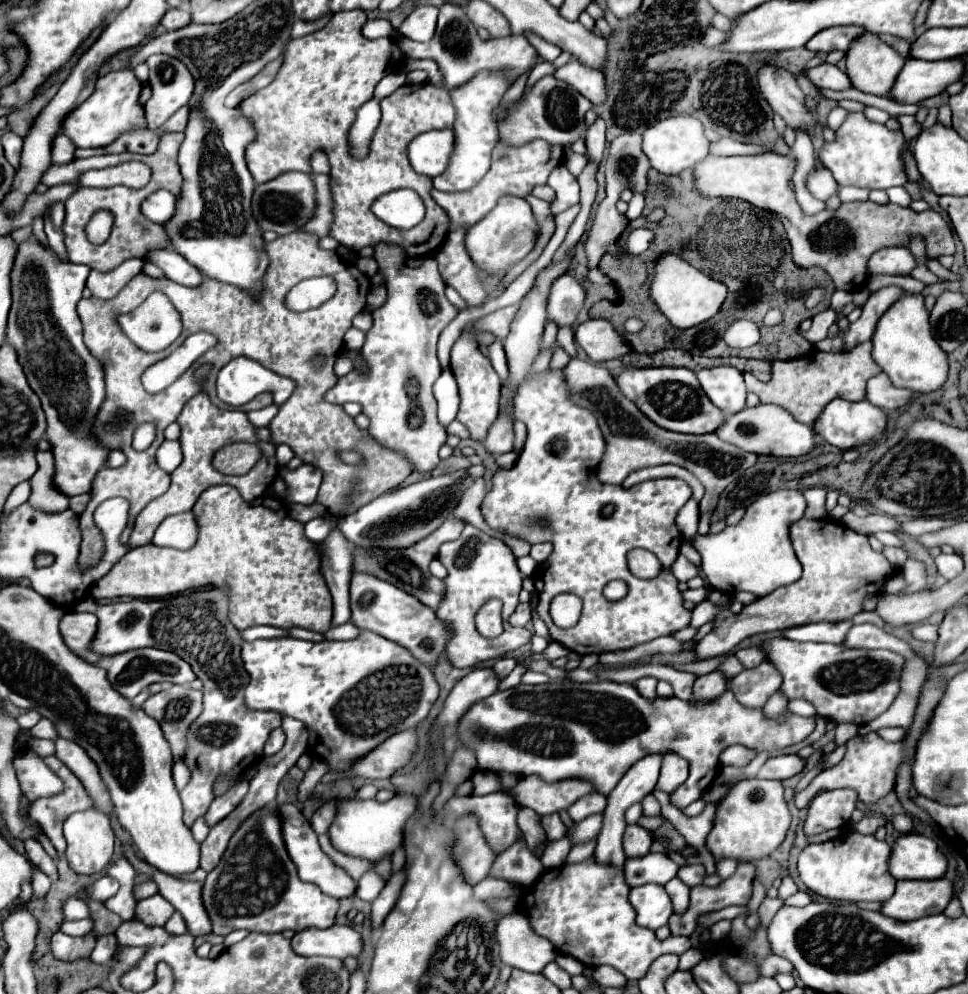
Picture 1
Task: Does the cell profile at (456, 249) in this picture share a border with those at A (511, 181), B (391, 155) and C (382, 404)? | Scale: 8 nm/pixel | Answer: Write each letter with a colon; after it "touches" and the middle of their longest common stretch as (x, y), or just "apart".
A: touches (458, 228)
B: touches (441, 242)
C: touches (439, 271)

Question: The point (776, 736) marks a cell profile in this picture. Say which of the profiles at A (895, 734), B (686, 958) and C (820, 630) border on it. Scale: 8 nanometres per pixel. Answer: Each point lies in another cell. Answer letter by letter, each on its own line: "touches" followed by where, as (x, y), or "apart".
A: apart
B: apart
C: apart

